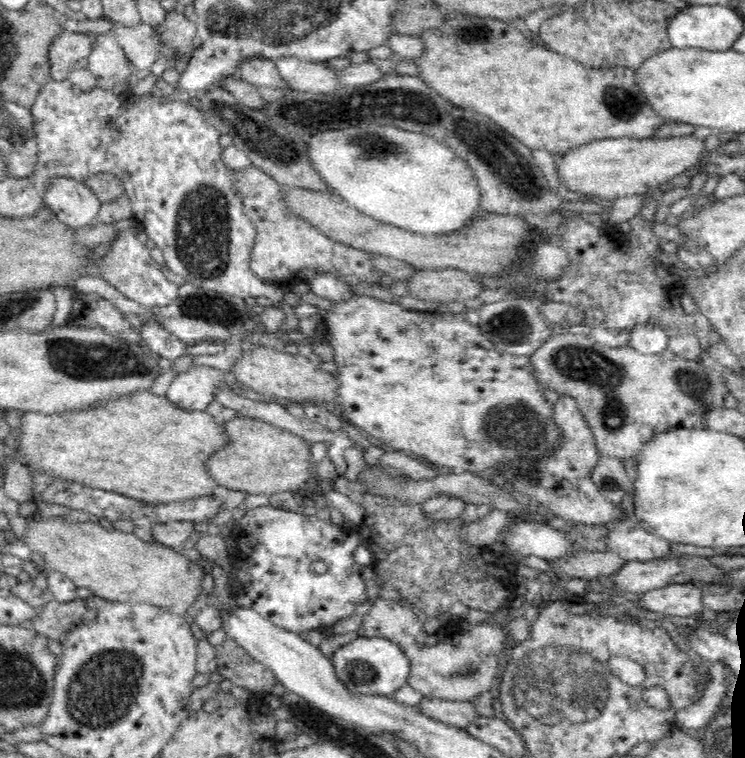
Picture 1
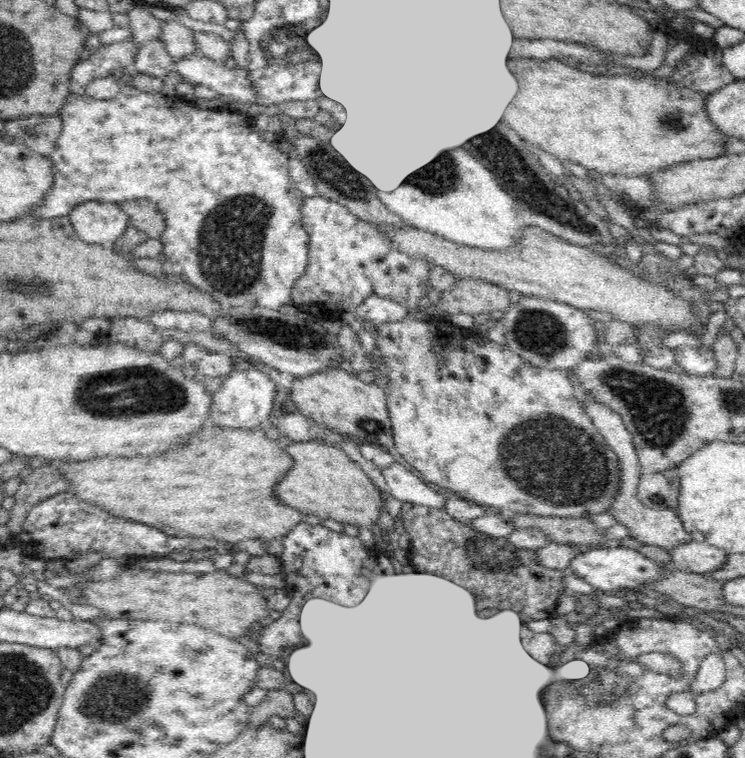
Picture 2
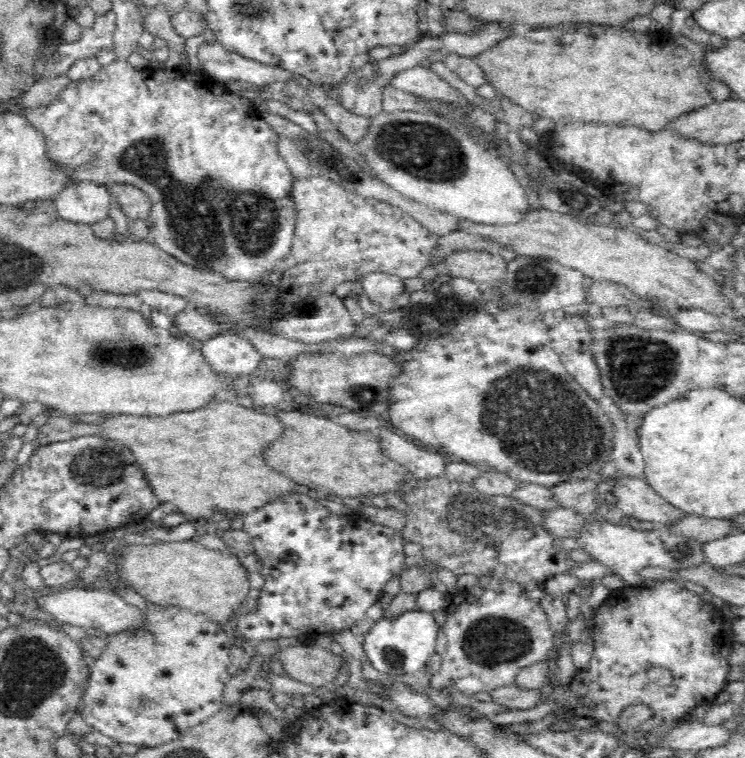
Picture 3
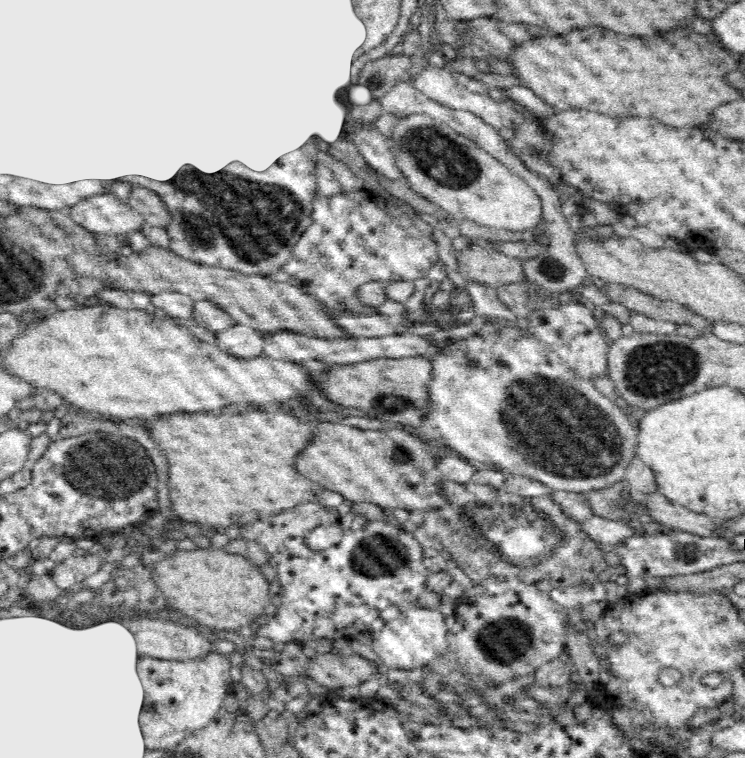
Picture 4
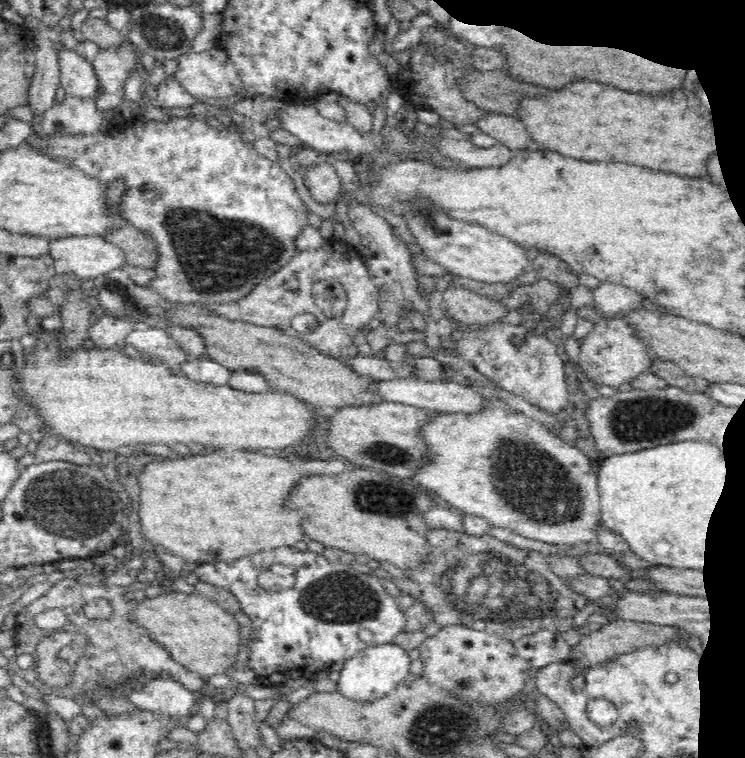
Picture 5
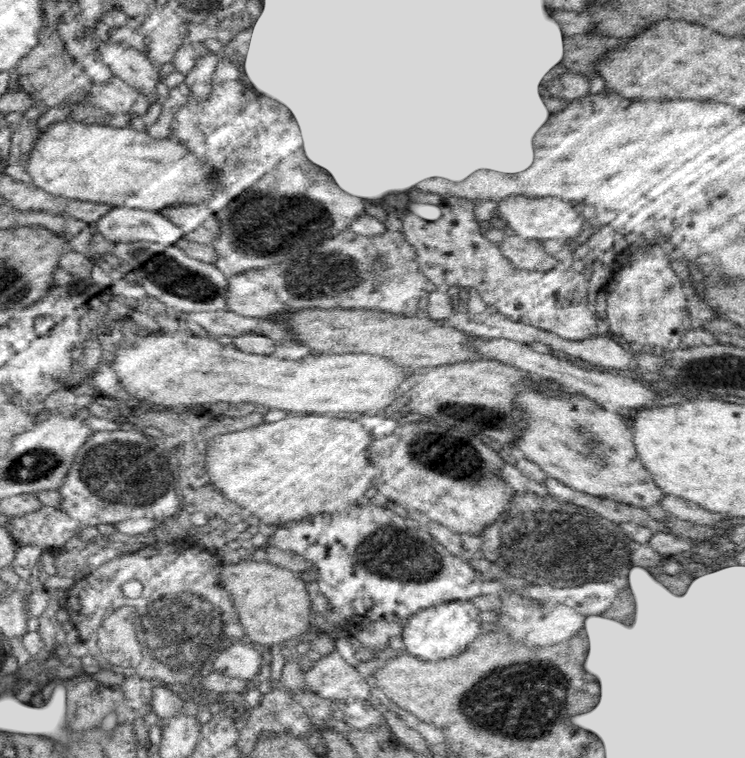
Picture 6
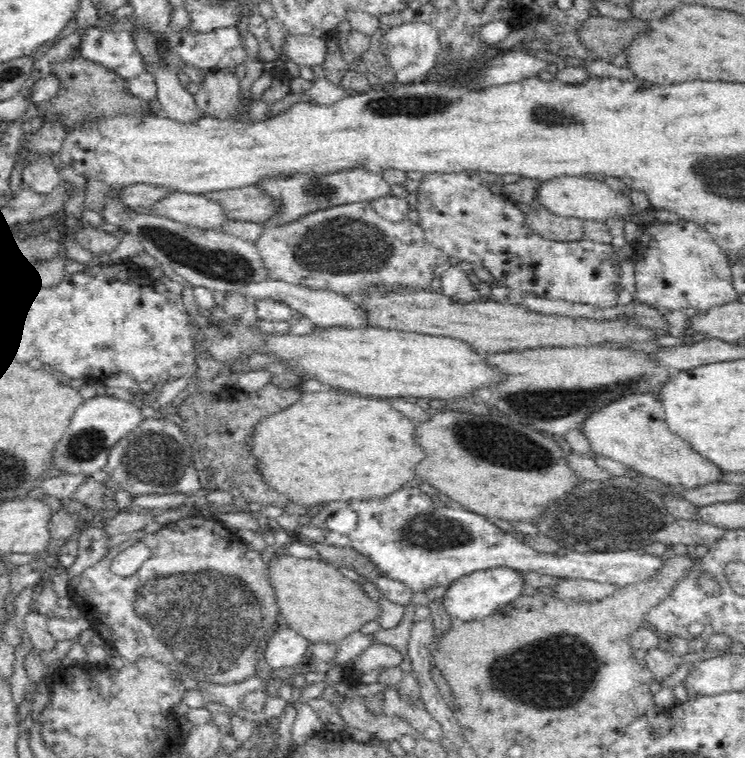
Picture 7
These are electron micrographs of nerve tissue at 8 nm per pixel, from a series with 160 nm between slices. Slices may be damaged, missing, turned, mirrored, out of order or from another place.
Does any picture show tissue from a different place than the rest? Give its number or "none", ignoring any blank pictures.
none

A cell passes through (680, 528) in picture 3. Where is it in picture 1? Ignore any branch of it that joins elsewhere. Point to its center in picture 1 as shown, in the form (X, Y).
(629, 540)

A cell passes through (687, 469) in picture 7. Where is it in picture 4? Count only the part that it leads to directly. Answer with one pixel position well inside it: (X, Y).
(507, 400)

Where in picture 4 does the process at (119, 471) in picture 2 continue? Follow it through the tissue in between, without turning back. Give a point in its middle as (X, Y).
(228, 469)

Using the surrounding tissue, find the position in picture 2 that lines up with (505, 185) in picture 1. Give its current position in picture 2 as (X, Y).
(520, 194)

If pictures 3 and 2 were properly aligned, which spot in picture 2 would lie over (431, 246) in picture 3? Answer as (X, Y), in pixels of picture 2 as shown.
(445, 281)

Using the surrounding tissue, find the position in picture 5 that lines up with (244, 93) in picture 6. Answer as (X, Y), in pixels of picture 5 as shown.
(214, 135)

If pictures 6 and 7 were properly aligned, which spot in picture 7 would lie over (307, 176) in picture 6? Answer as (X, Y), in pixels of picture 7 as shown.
(320, 147)

